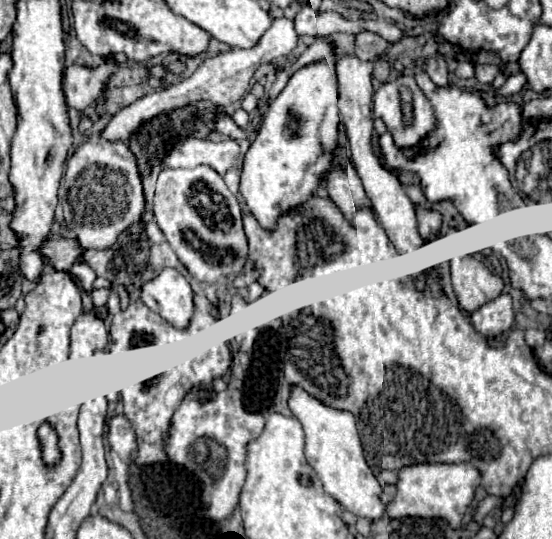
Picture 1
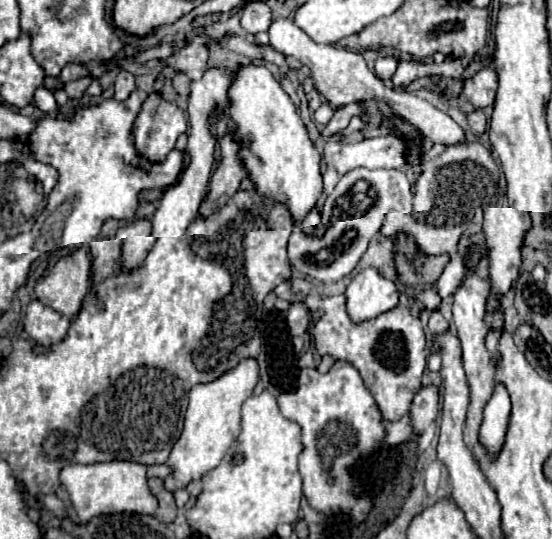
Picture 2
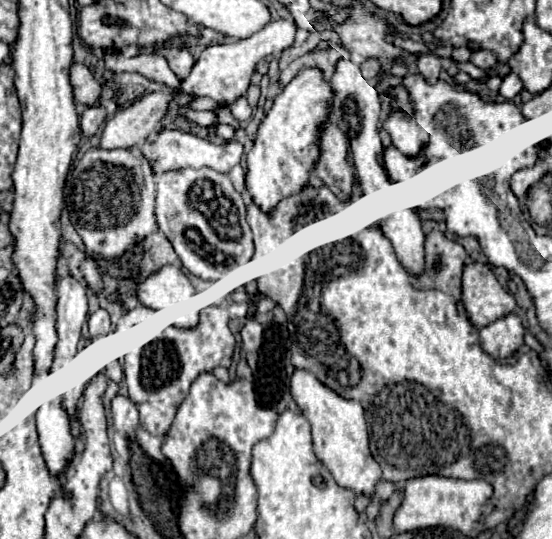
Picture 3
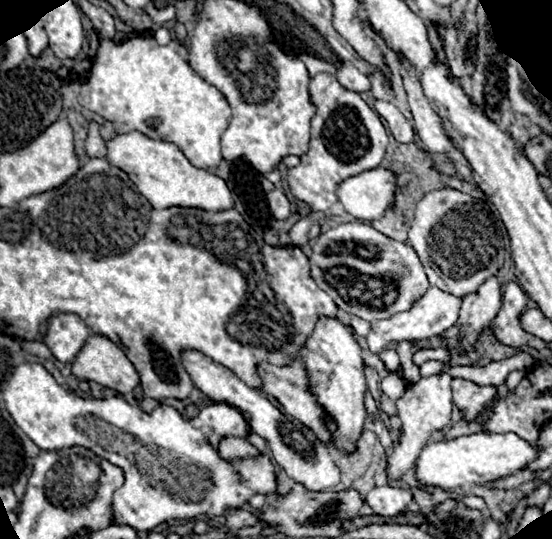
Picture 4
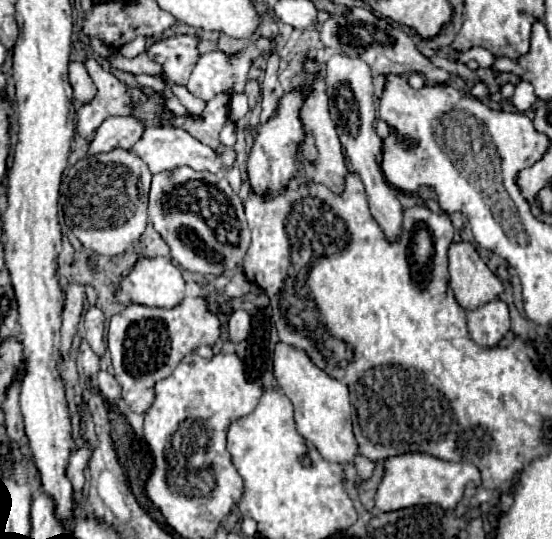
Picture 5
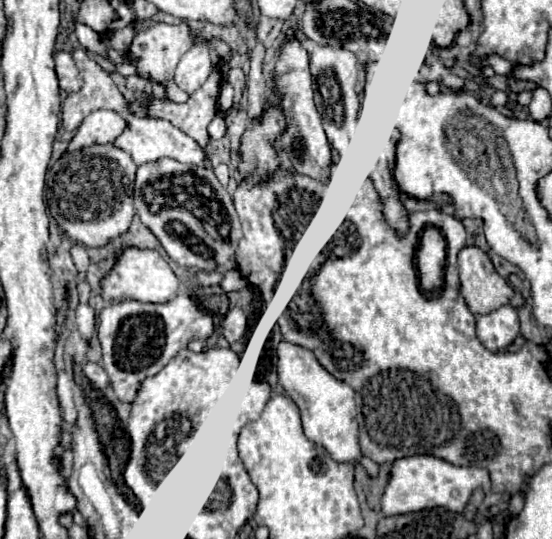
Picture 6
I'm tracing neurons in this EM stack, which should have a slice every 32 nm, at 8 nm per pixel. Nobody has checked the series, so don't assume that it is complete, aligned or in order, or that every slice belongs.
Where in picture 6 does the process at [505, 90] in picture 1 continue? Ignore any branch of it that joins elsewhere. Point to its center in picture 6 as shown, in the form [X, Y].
[541, 105]

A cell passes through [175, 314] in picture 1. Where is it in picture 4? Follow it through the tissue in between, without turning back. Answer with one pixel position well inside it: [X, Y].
[367, 195]

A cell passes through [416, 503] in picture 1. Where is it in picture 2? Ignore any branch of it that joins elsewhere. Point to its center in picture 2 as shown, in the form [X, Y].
[110, 488]

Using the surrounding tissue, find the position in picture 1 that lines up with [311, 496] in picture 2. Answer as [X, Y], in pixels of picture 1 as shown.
[229, 511]

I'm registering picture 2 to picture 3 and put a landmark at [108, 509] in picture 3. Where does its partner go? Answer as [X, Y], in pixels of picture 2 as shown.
[440, 497]

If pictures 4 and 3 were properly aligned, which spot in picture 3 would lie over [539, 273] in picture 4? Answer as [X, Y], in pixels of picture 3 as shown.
[57, 129]

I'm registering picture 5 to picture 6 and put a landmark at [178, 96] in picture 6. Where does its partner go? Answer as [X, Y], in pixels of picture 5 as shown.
[191, 104]

